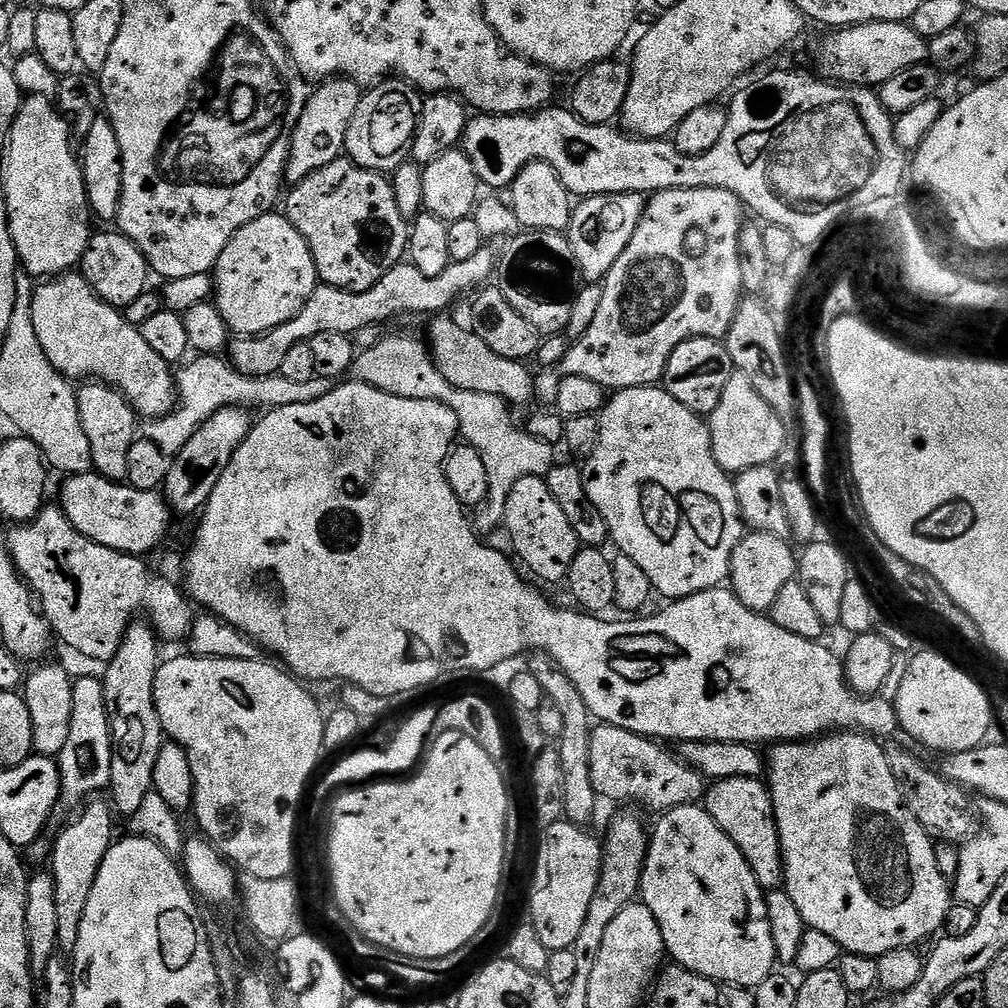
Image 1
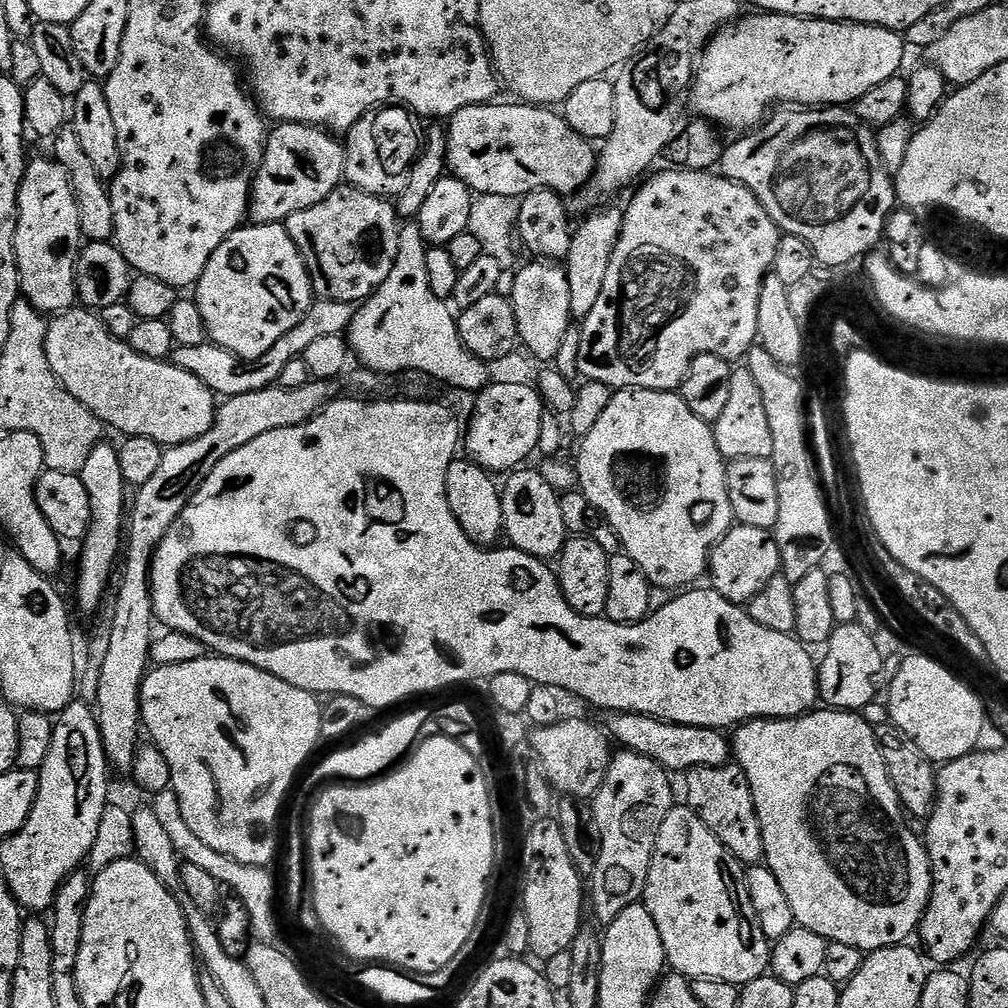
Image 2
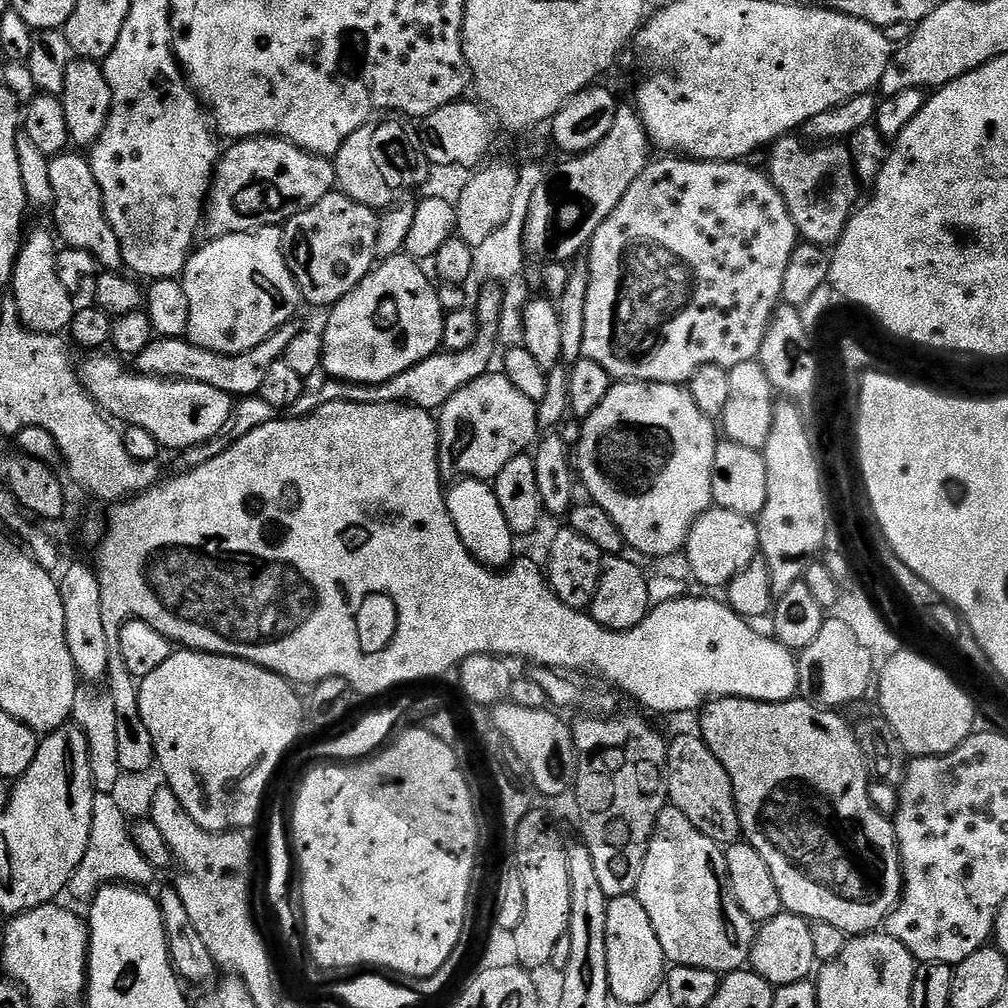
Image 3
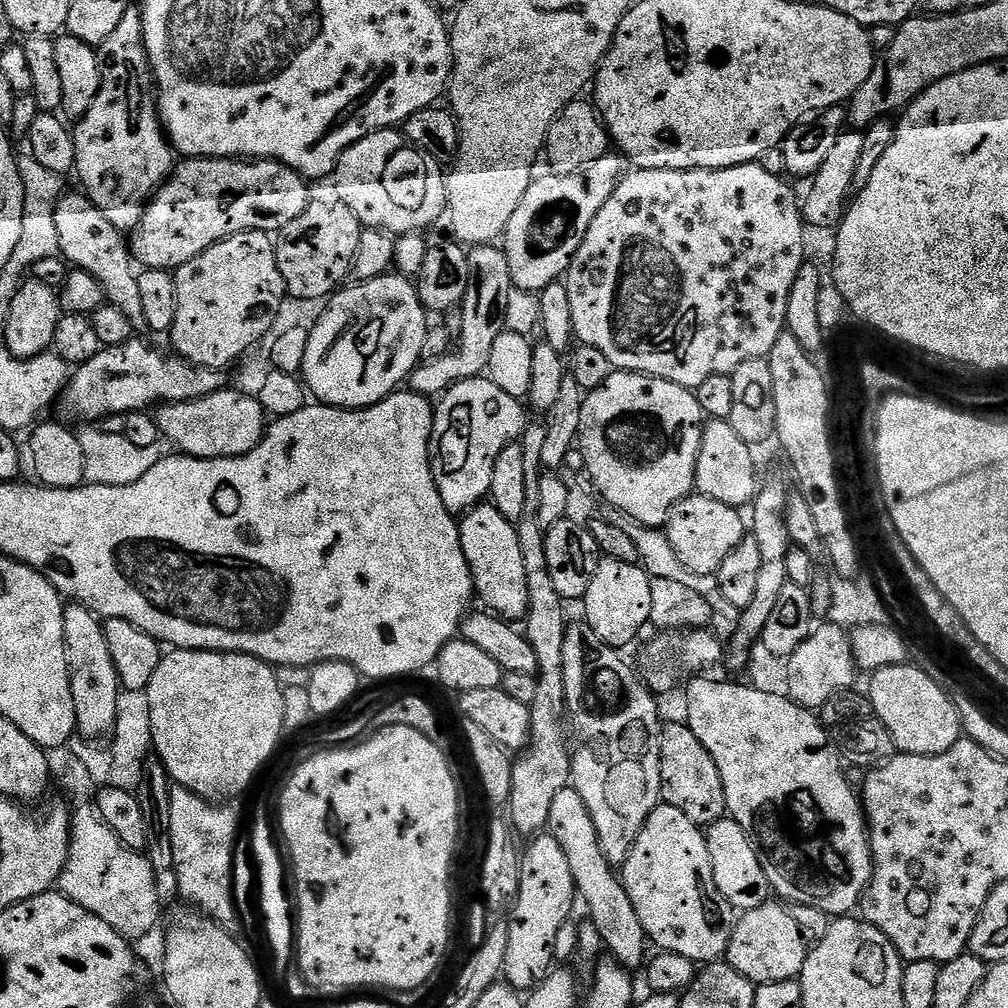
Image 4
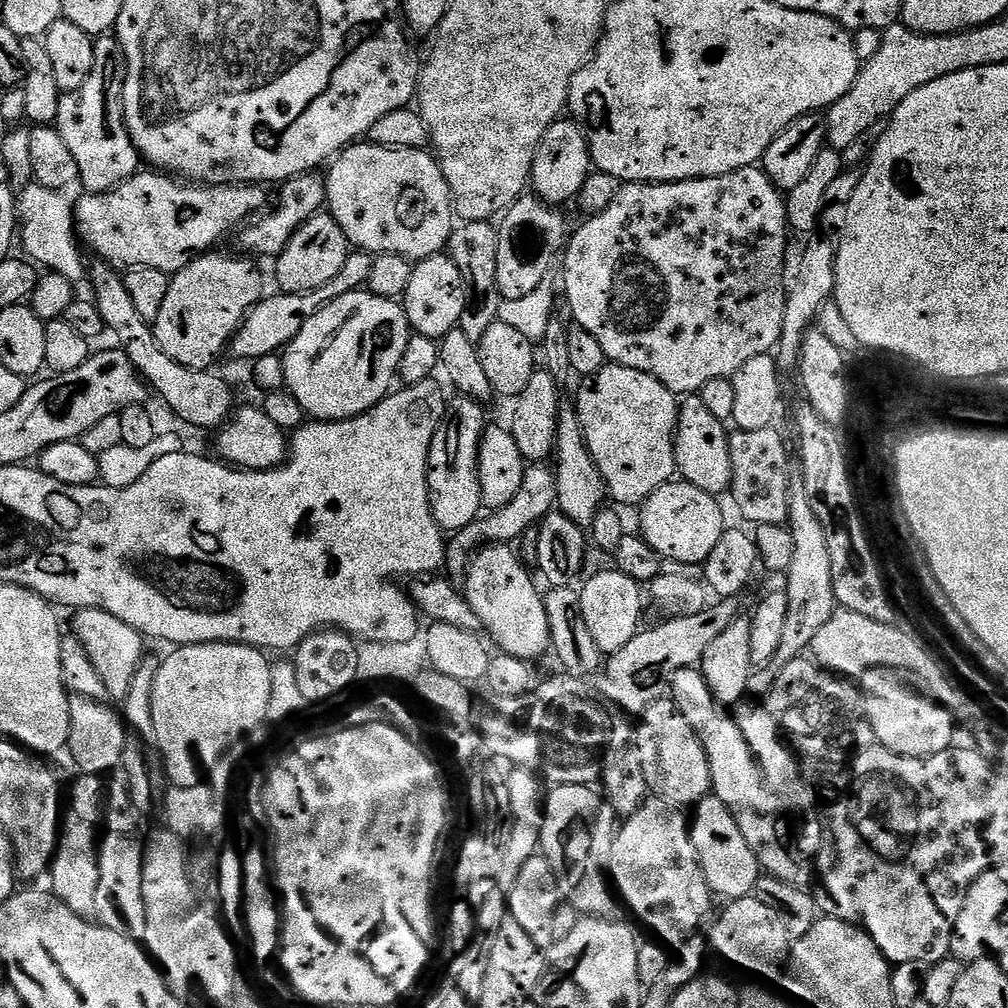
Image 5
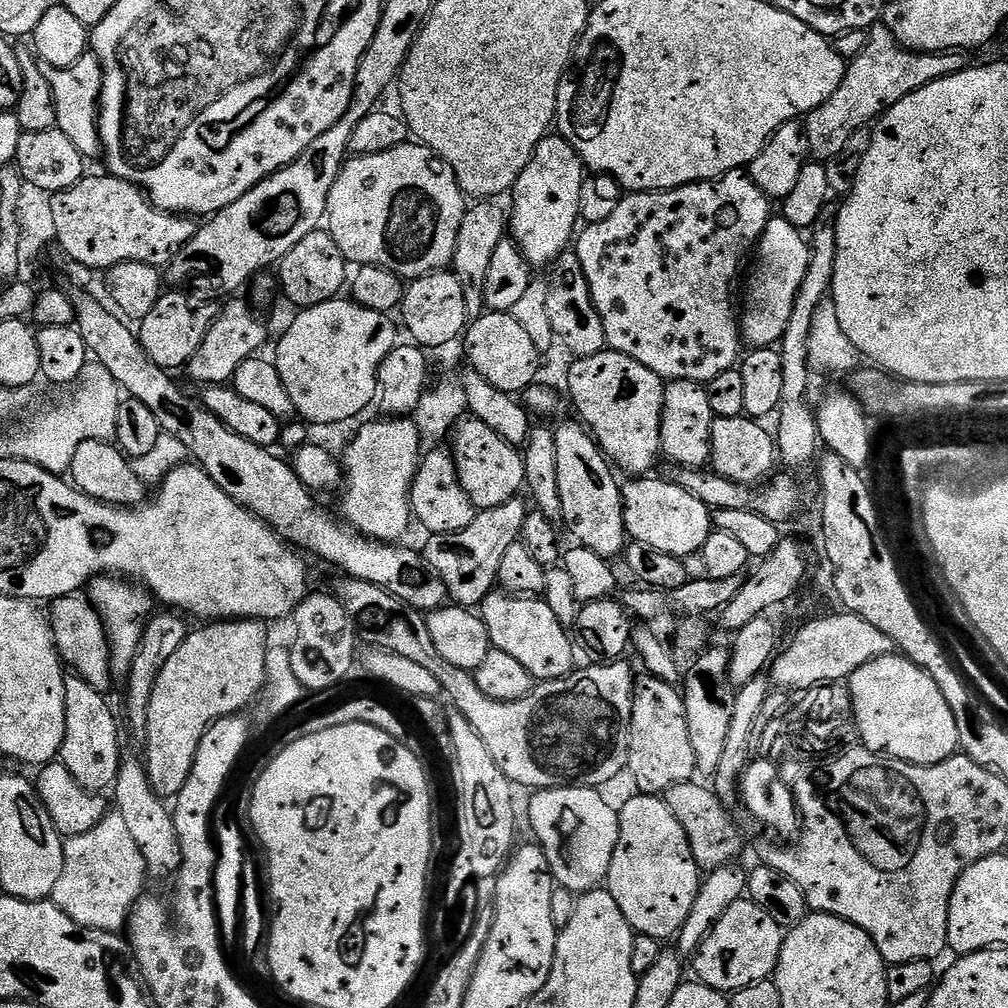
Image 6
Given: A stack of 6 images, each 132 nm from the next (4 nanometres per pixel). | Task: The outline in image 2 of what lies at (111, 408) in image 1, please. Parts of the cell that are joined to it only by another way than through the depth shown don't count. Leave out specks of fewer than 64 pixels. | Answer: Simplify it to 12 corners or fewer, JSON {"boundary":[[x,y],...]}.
{"boundary":[[115,443],[78,473],[90,494],[76,596],[99,613],[122,556],[130,488]]}

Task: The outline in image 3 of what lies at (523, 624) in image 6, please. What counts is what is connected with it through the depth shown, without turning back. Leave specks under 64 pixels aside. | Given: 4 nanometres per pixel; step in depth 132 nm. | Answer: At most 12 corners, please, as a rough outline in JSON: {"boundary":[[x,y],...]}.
{"boundary":[[487,480],[447,489],[448,513],[485,568],[512,563],[514,533]]}

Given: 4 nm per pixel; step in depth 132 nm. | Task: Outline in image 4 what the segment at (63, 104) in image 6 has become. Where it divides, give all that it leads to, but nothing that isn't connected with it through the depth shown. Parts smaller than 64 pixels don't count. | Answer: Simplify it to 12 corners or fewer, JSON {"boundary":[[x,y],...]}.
{"boundary":[[139,7],[98,45],[74,172],[128,234],[172,175]]}

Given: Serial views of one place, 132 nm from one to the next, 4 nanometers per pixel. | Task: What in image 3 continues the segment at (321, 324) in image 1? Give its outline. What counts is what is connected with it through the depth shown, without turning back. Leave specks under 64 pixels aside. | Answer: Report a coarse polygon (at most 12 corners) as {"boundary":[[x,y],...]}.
{"boundary":[[286,323],[237,356],[186,338],[152,339],[135,371],[202,382],[233,398],[259,393],[301,325]]}

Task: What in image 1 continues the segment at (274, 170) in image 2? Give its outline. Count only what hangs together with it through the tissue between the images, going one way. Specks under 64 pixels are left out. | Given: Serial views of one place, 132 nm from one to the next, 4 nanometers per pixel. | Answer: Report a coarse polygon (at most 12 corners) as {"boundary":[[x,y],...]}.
{"boundary":[[361,85],[311,89],[292,131],[289,185],[341,159]]}

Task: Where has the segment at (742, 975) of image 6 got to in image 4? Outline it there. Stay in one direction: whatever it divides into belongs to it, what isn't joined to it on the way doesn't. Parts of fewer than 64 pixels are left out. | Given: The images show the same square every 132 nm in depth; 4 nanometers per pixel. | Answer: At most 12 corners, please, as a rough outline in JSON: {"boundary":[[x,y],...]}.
{"boundary":[[783,903],[737,919],[726,962],[757,986],[799,977],[809,947]]}

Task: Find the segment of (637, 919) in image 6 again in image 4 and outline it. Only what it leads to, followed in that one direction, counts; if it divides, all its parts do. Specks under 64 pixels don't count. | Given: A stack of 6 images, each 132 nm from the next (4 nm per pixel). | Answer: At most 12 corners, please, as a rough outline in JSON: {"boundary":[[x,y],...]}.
{"boundary":[[663,802],[622,883],[659,951],[707,966],[737,909],[701,825]]}

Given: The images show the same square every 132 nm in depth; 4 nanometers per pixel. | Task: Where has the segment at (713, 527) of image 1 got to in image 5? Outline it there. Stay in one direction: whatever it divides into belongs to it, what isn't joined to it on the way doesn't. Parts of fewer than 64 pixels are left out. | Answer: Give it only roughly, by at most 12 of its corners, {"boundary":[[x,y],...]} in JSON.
{"boundary":[[609,363],[574,397],[615,503],[677,475],[677,393]]}

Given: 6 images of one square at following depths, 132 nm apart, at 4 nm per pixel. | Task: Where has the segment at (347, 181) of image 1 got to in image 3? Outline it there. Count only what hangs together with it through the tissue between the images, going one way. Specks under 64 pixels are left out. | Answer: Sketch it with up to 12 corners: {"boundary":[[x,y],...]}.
{"boundary":[[328,192],[284,221],[305,305],[331,309],[377,263],[379,215]]}

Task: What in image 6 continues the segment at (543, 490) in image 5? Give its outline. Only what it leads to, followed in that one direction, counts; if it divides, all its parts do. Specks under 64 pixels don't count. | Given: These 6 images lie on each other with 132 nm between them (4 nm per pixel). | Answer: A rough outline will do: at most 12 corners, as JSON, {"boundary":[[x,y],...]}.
{"boundary":[[523,499],[427,537],[428,565],[459,607],[479,609],[521,539]]}

